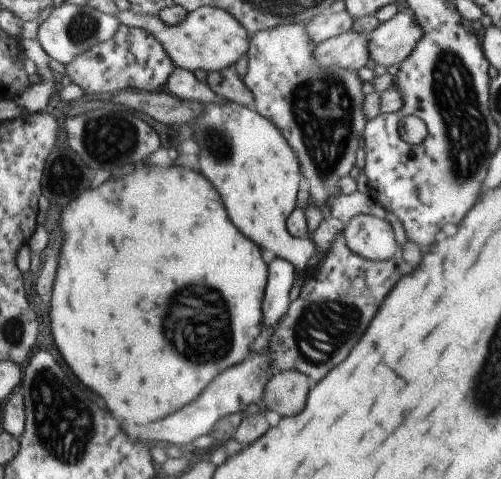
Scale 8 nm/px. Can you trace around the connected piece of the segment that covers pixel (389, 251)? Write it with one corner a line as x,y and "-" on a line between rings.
354,216
342,228
342,235
352,253
370,261
384,261
397,254
391,225
381,217

